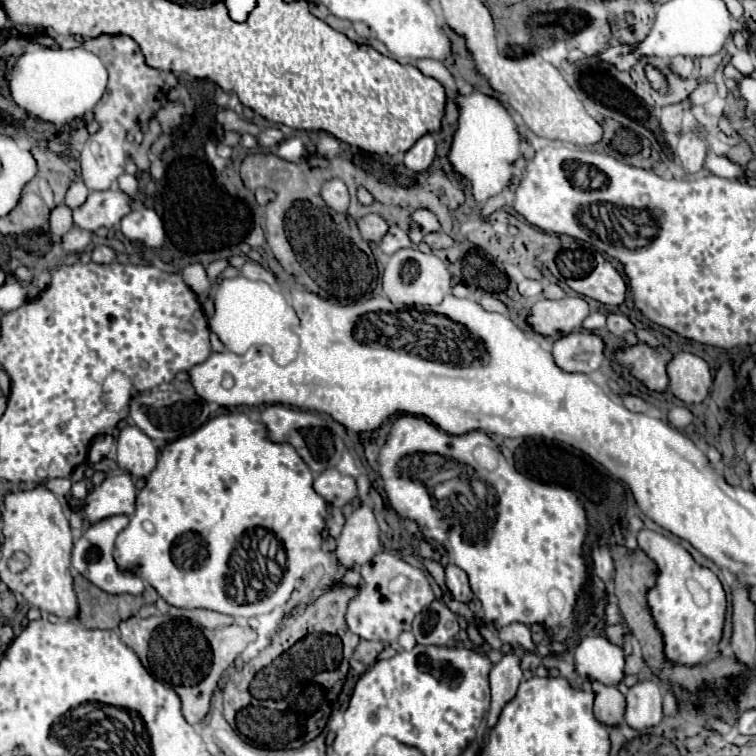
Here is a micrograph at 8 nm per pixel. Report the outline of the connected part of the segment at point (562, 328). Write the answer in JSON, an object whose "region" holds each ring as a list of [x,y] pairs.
{"region":[[[563,297],[559,301],[541,299],[531,307],[527,321],[541,335],[563,337],[579,329],[589,313],[591,309],[583,297]]]}

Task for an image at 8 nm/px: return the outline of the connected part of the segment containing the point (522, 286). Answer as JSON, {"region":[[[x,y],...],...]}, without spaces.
{"region":[[[523,279],[523,281],[519,283],[519,293],[521,293],[523,297],[539,297],[541,291],[543,291],[543,287],[541,287],[539,281]]]}

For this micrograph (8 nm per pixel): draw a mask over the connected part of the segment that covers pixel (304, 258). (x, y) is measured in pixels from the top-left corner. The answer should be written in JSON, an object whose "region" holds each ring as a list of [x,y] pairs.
{"region":[[[301,199],[295,201],[295,205],[289,209],[285,217],[285,231],[301,267],[323,291],[329,293],[329,297],[337,299],[343,305],[373,297],[379,271],[375,257],[371,255],[369,245],[361,239],[357,227],[353,225],[353,219],[349,223],[347,215],[337,215],[325,205],[325,201],[321,207],[317,207],[311,201]]]}

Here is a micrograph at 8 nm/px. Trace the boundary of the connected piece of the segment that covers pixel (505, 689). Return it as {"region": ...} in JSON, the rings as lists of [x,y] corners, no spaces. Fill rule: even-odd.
{"region":[[[507,653],[497,665],[493,665],[489,673],[489,687],[491,687],[491,709],[487,717],[487,729],[491,729],[503,707],[515,697],[515,691],[523,679],[523,671],[519,667],[519,655]]]}

